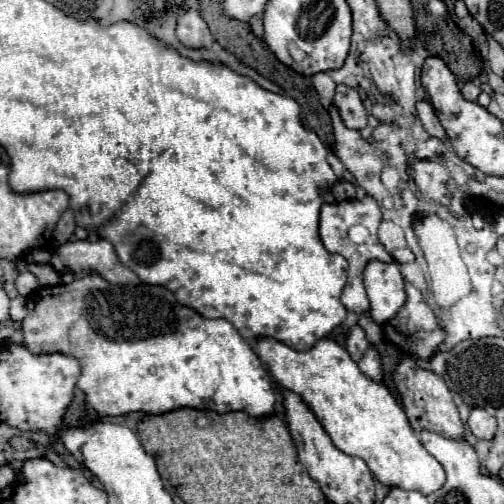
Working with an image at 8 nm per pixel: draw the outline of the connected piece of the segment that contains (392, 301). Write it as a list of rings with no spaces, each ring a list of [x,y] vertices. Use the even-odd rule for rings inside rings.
[[[370,261],[364,271],[364,287],[370,299],[370,315],[378,325],[392,319],[406,301],[404,279],[396,263]]]

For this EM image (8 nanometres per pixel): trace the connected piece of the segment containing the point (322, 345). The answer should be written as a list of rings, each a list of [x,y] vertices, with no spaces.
[[[258,337],[254,341],[254,351],[280,387],[302,397],[330,435],[332,443],[346,455],[364,459],[380,483],[414,489],[424,495],[434,493],[444,485],[442,465],[422,447],[404,409],[384,383],[372,381],[358,369],[344,347],[332,339],[322,339],[308,351],[294,351],[272,337]]]

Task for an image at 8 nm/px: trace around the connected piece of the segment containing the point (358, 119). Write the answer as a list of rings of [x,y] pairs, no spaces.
[[[338,85],[334,105],[338,107],[340,117],[346,127],[350,127],[350,129],[364,129],[366,127],[366,123],[368,123],[366,107],[352,87]]]

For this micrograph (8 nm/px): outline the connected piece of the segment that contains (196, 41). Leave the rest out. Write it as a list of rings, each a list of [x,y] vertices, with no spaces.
[[[188,9],[178,15],[176,35],[188,47],[210,47],[214,41],[206,21],[200,17],[196,9]]]

